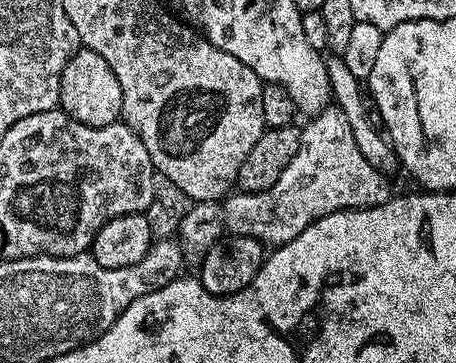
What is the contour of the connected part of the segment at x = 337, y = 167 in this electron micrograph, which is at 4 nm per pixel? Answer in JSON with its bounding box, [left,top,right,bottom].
[221,106,391,246]

